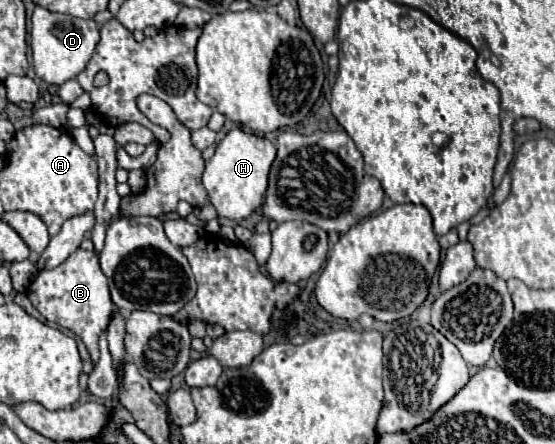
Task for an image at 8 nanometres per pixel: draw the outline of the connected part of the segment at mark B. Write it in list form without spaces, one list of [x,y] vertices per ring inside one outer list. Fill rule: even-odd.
[[[77,248],[59,268],[39,272],[37,278],[33,280],[33,284],[29,286],[27,296],[29,296],[31,304],[49,322],[55,322],[55,324],[71,330],[73,334],[77,334],[85,342],[93,362],[99,360],[97,338],[101,332],[107,330],[111,312],[115,310],[115,304],[111,304],[107,278],[103,276],[103,272],[99,268],[99,260],[97,260],[95,252]]]

